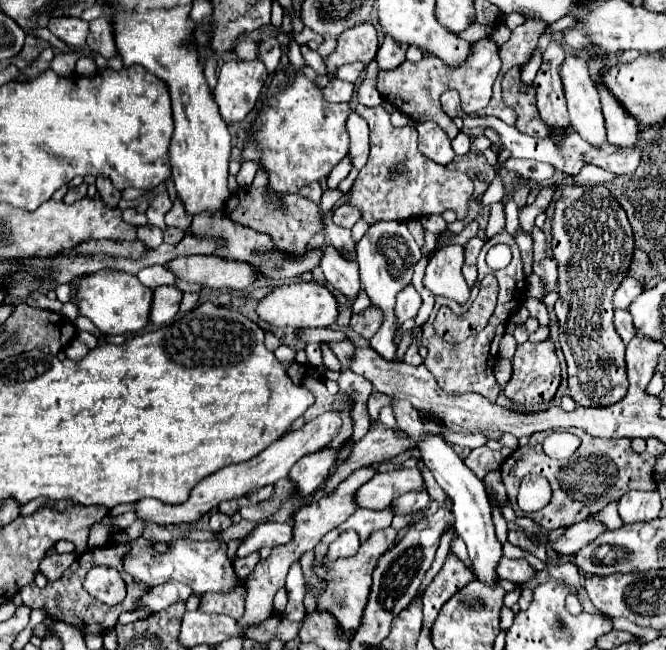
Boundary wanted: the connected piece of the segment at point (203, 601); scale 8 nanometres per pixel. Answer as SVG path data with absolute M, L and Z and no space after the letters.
M238 584L226 592L208 592L200 598L200 612L206 614L228 614L236 620L244 616L246 602L246 584Z

